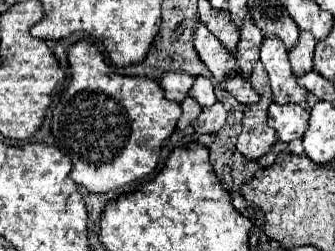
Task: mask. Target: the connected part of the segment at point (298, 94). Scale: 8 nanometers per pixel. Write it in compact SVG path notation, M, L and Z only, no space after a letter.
M266 37L260 49L260 61L270 77L274 103L306 103L308 91L296 85L296 77L290 71L288 51L278 37Z

